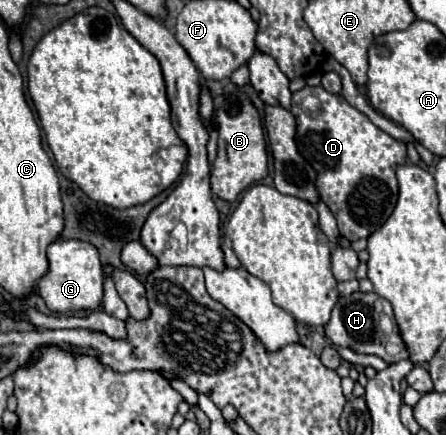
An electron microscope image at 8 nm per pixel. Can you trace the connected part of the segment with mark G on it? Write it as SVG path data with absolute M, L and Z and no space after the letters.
M55 240L47 248L49 268L39 278L37 292L53 312L95 310L103 300L103 266L93 244L83 240Z

